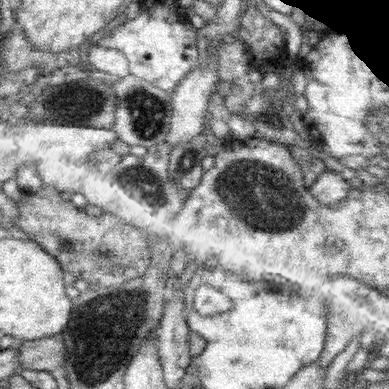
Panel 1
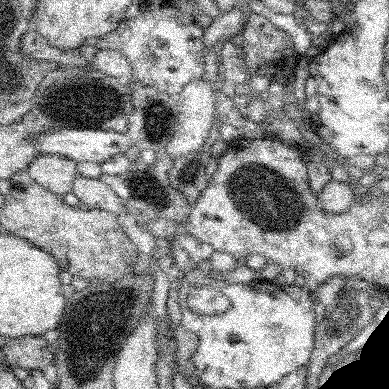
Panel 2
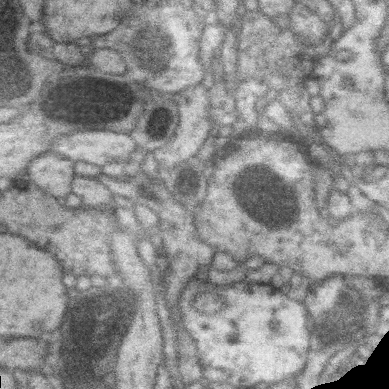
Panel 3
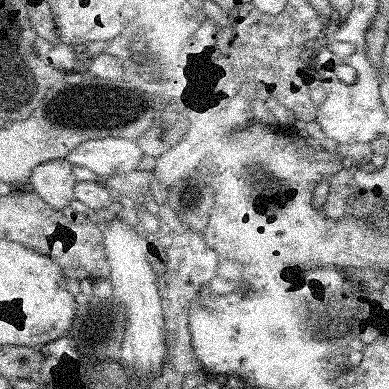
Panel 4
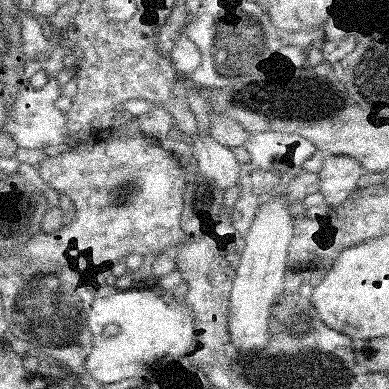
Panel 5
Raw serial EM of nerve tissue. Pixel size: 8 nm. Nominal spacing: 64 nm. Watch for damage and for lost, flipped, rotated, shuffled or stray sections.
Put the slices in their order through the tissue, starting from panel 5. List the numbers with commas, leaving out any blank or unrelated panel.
5, 4, 3, 2, 1

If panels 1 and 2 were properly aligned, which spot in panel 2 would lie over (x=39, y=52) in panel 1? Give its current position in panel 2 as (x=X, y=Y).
(x=46, y=54)

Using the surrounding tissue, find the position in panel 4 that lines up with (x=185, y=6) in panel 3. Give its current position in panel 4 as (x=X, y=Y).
(x=181, y=0)

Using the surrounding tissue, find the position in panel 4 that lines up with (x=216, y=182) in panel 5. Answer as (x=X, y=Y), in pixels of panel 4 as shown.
(x=175, y=189)

